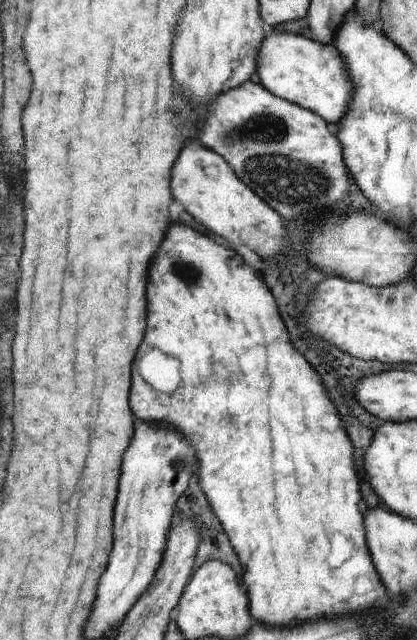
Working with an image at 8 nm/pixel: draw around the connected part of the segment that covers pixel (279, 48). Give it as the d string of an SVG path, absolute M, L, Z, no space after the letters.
M271 29L260 46L255 67L255 79L265 89L317 113L329 124L339 124L352 104L352 80L344 67L343 55L333 43L325 44L300 34Z

